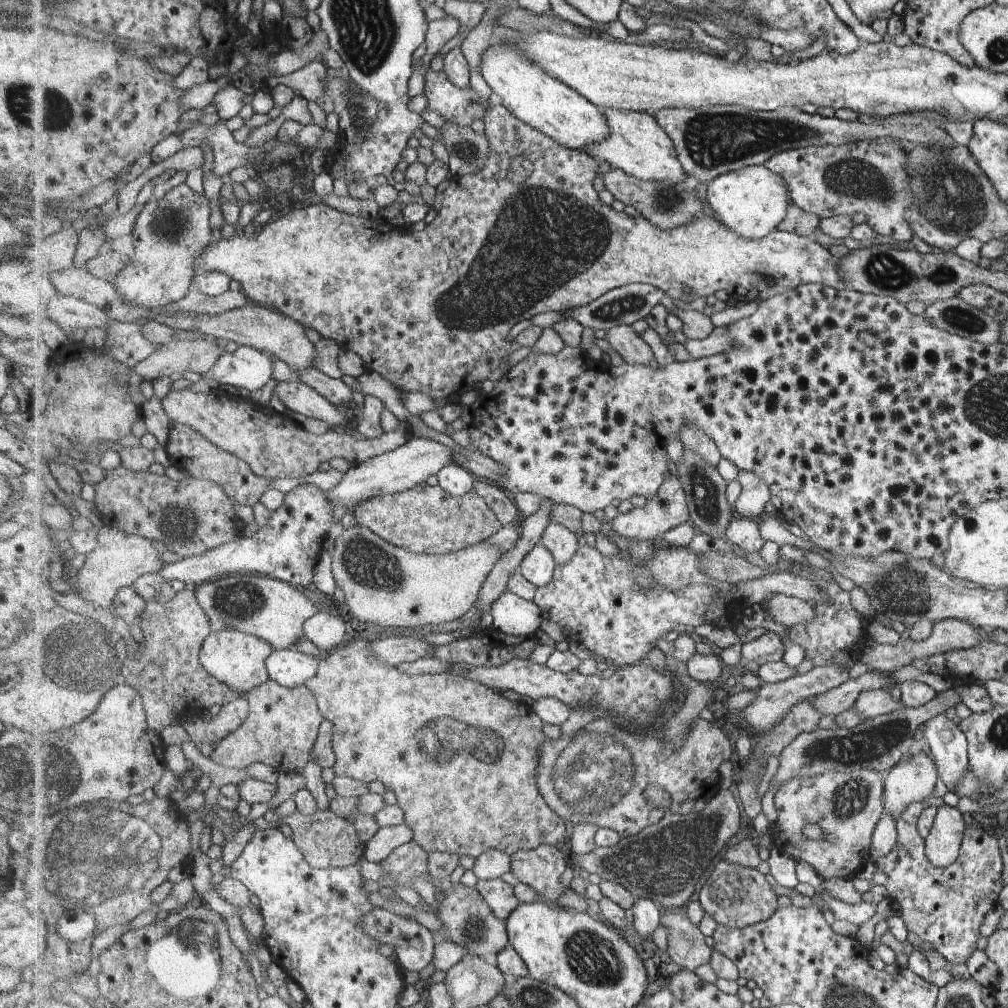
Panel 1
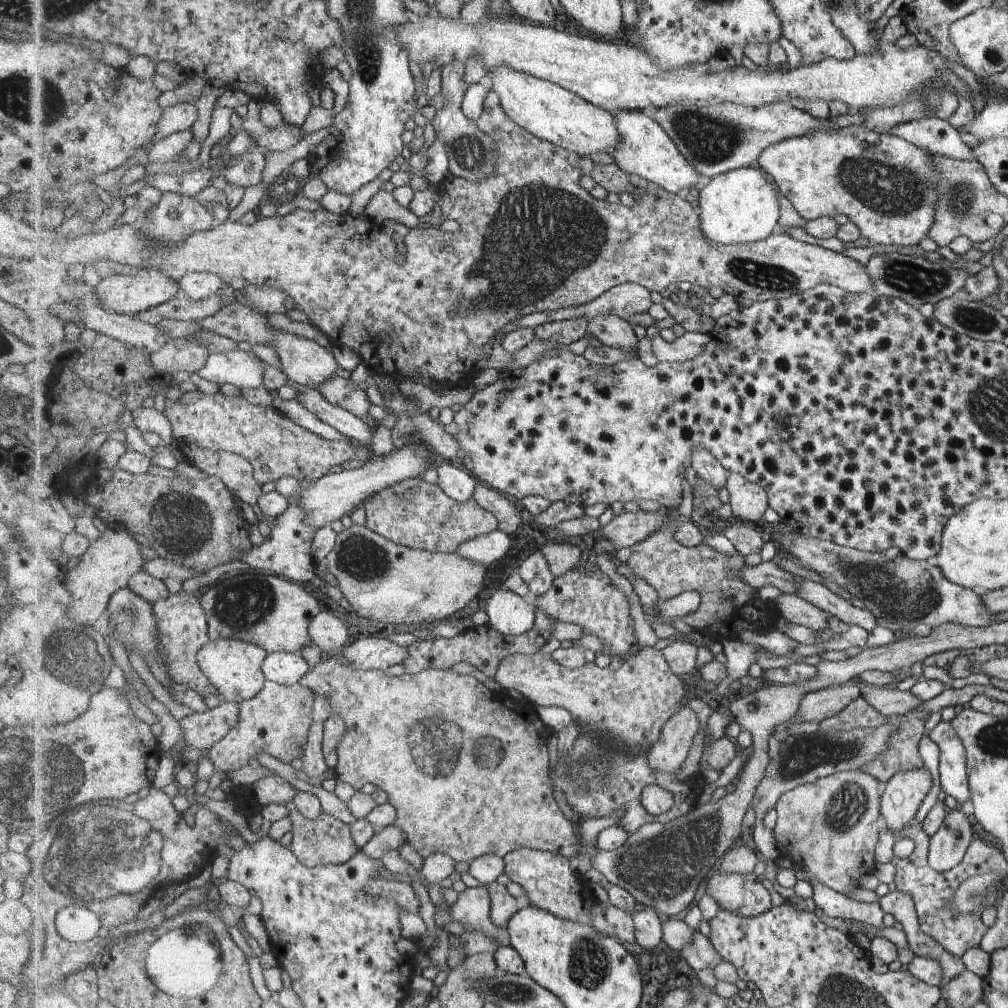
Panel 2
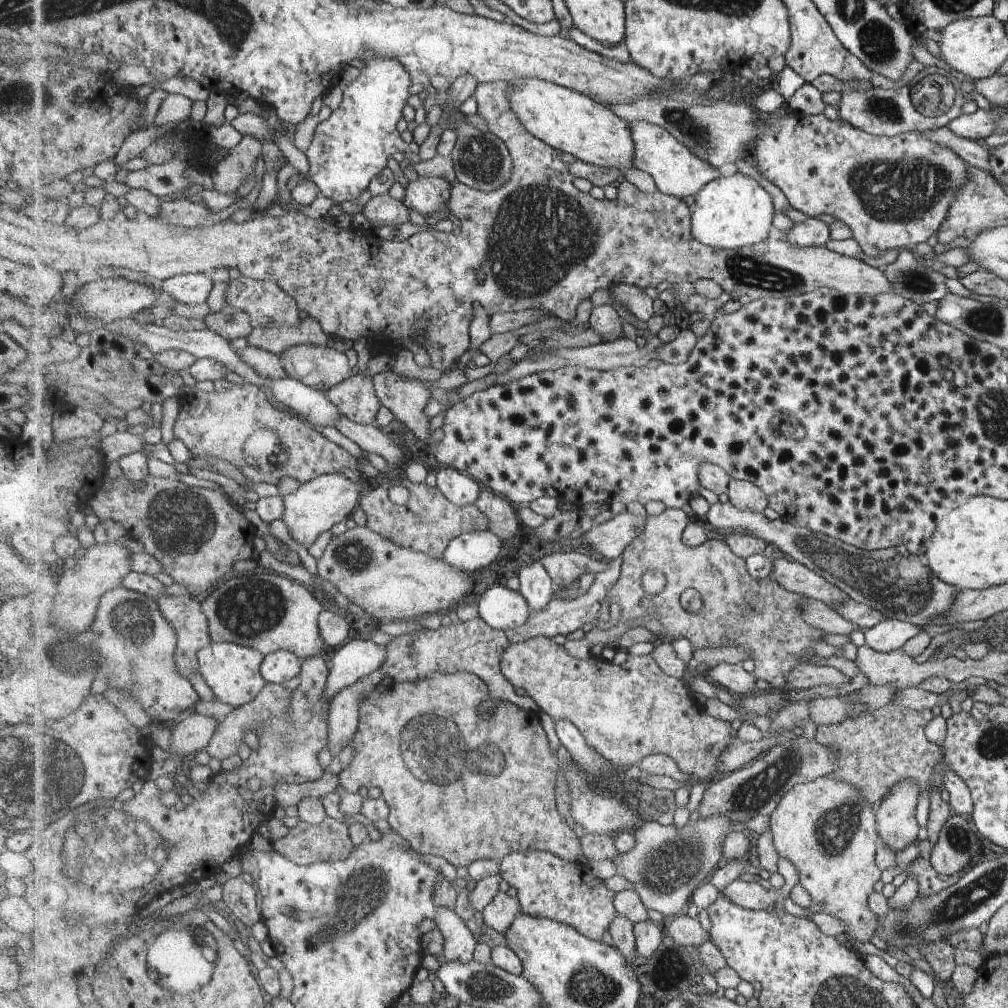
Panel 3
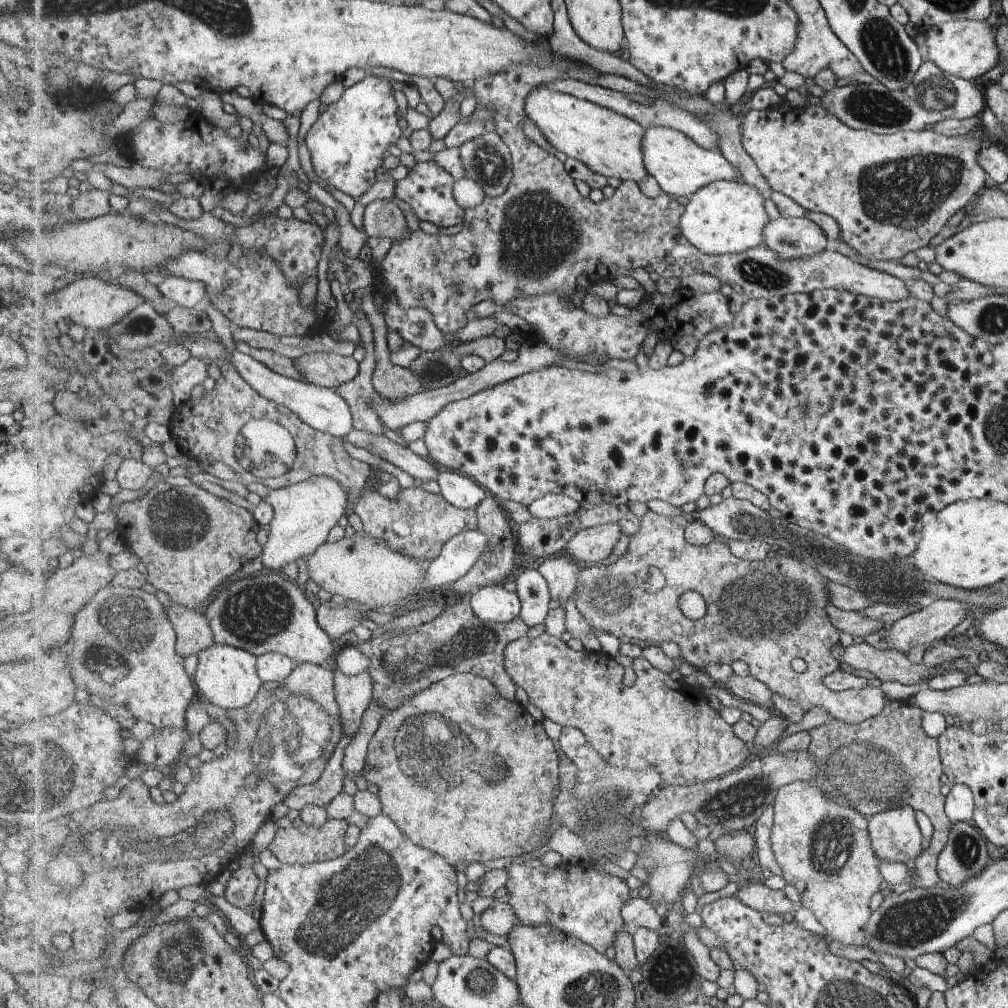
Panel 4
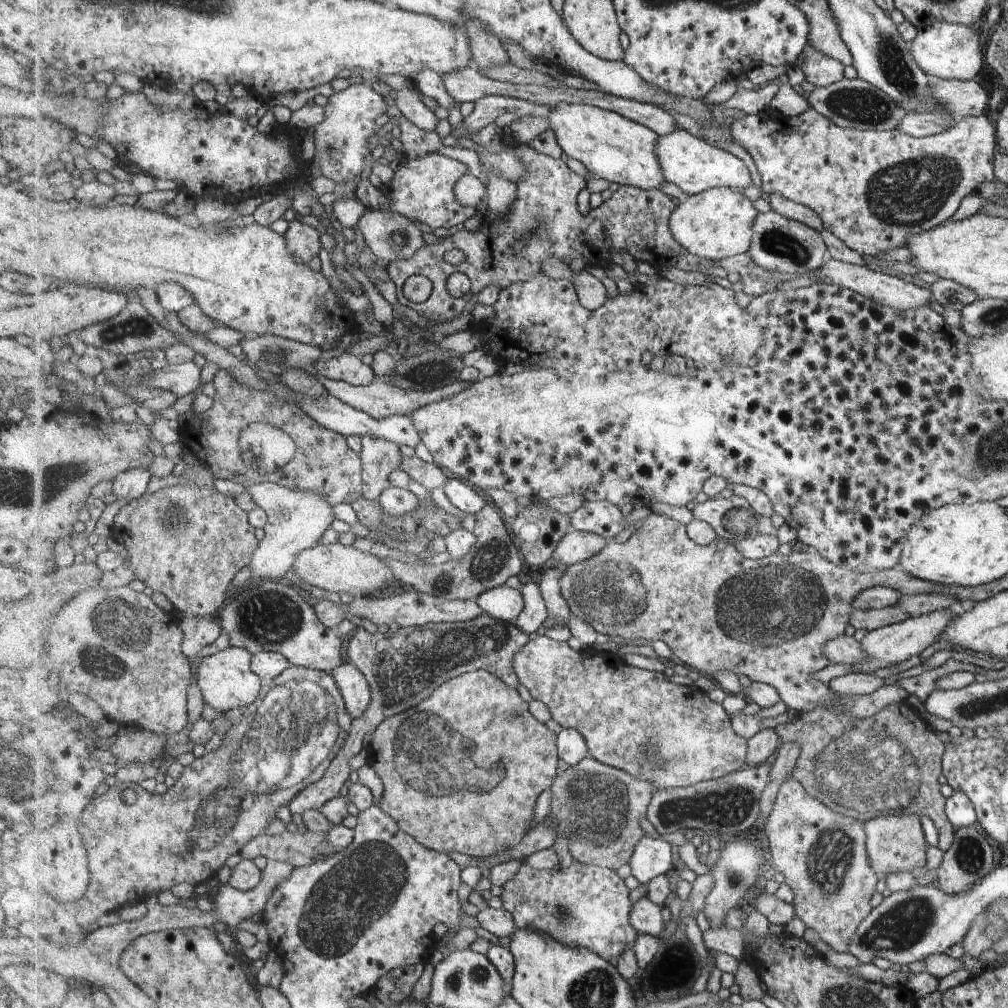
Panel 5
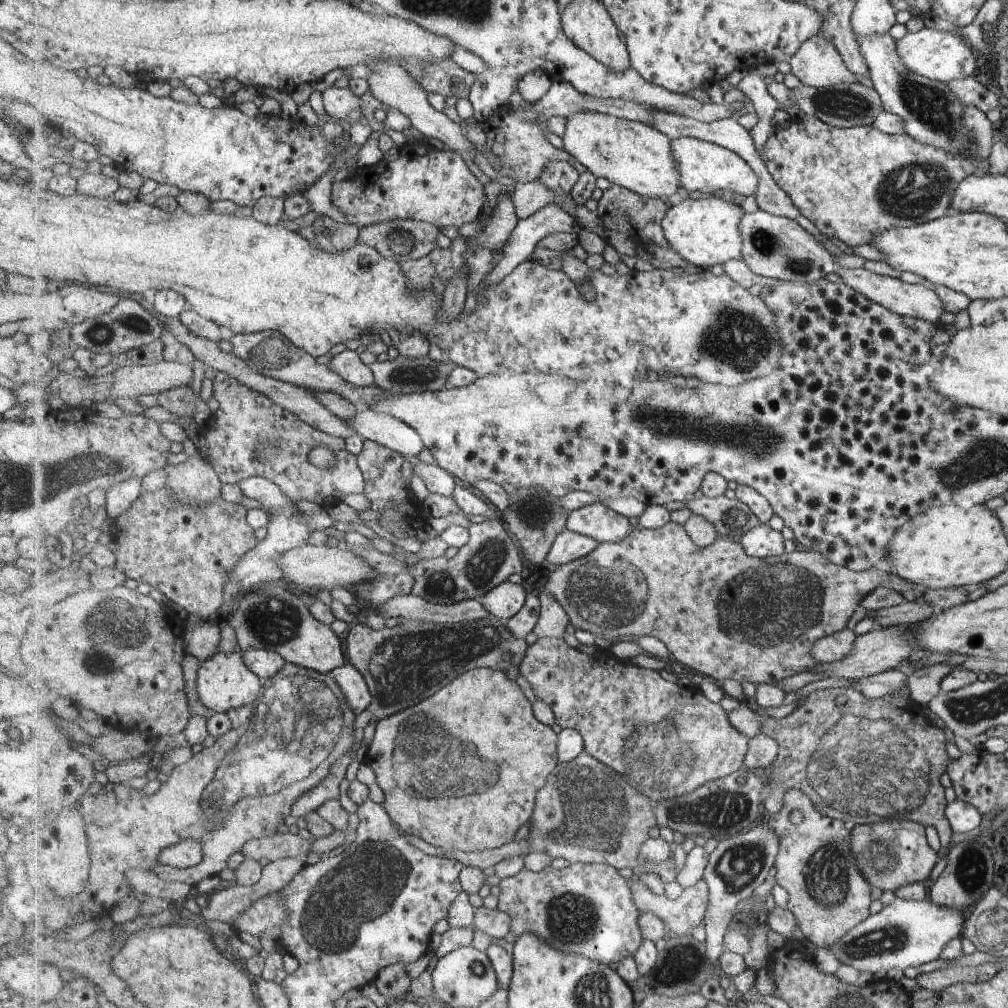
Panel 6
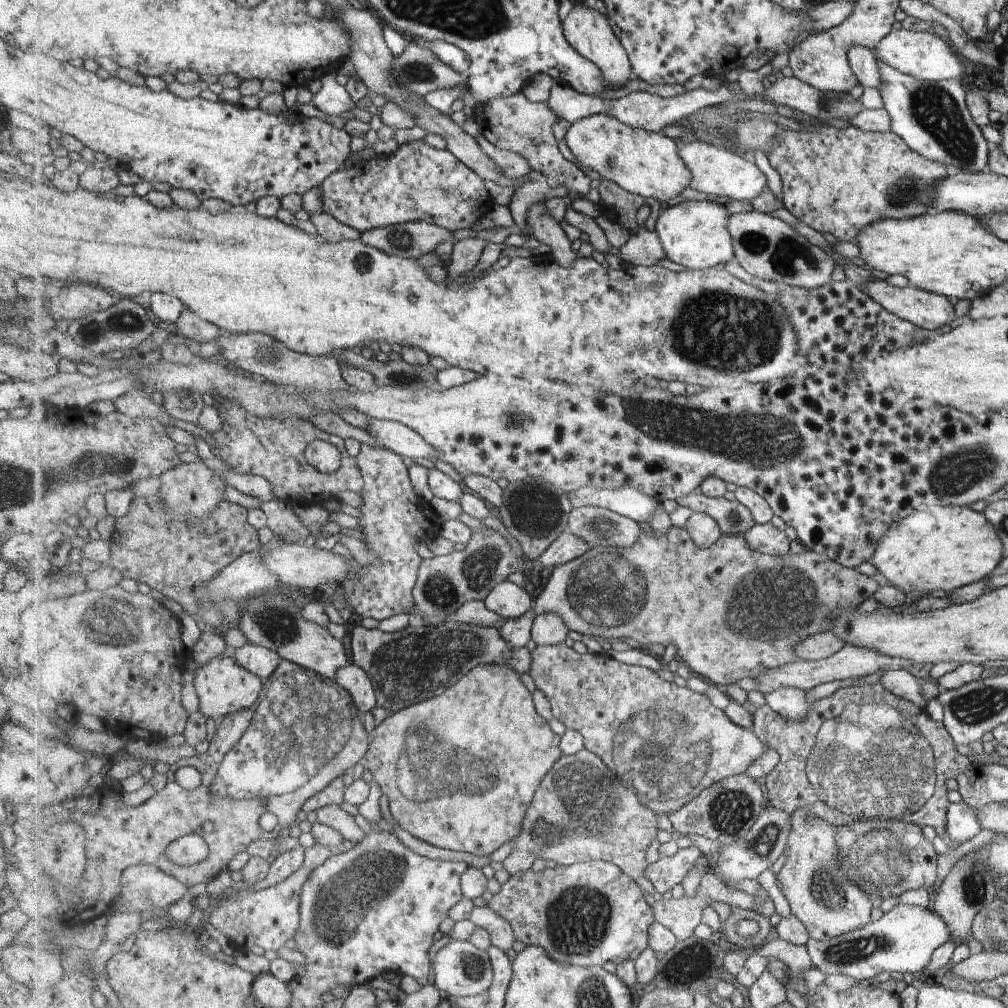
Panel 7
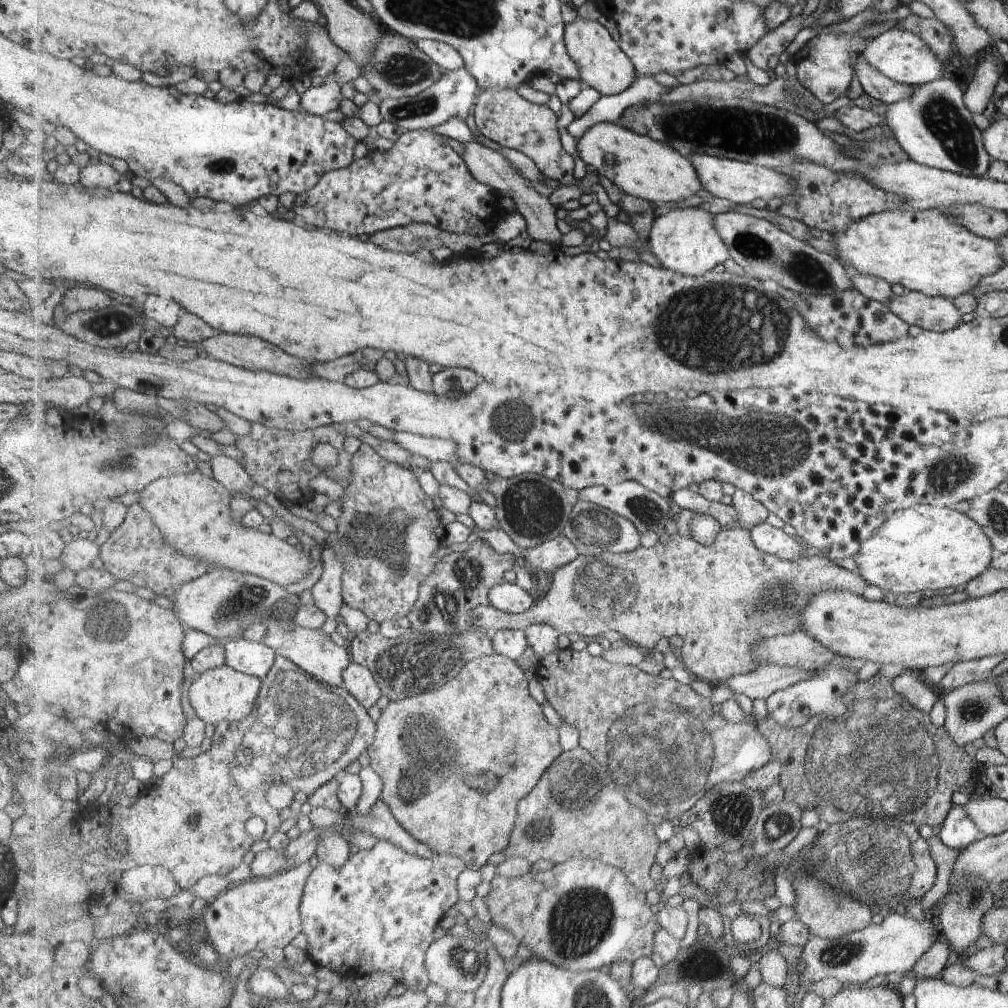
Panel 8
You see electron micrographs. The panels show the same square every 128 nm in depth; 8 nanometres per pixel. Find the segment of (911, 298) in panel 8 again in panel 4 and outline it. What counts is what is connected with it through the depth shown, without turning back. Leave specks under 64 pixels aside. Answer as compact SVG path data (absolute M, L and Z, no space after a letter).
M521 65L520 67L512 67L504 73L499 73L487 78L479 79L472 84L476 104L488 107L494 116L493 122L495 122L495 130L501 135L501 138L507 143L507 146L512 152L514 177L512 183L508 186L507 192L501 196L493 198L492 196L486 196L485 200L476 207L468 208L465 210L463 227L456 235L443 236L439 234L427 234L421 229L417 229L414 233L399 241L394 241L391 244L391 249L388 251L385 258L377 266L377 278L383 282L386 289L393 289L395 295L395 304L401 308L410 309L413 307L428 308L434 316L437 326L444 332L446 337L453 337L456 339L456 345L461 346L459 340L459 332L461 332L465 326L468 325L467 312L471 310L475 304L479 304L481 300L493 301L498 309L506 309L515 299L527 299L537 295L548 295L549 293L558 293L562 299L567 299L569 303L573 302L573 294L577 292L577 280L579 276L585 276L591 281L598 280L611 281L615 278L632 277L634 267L642 267L647 273L655 271L659 275L663 275L665 278L687 278L692 274L711 273L714 277L717 277L723 284L728 284L733 289L738 289L745 294L746 299L762 299L771 297L784 297L791 293L812 293L821 289L841 289L844 291L851 291L853 294L867 295L873 298L881 299L882 301L895 302L908 296L908 288L901 280L894 276L879 271L863 264L859 264L857 260L841 254L841 252L824 250L819 254L813 256L807 255L803 258L796 258L791 260L782 259L773 249L770 249L767 245L759 245L752 249L746 250L742 253L729 253L728 255L708 255L703 252L699 247L696 247L693 243L689 242L689 239L682 233L681 230L681 217L685 212L687 200L682 197L674 197L673 194L667 194L662 192L658 197L648 197L635 181L622 181L621 184L615 189L615 192L611 197L604 198L602 201L596 203L590 200L589 197L585 198L576 185L576 180L572 177L572 174L568 173L566 169L566 163L561 162L559 158L555 158L554 155L549 154L547 150L543 150L541 146L537 146L535 142L532 142L525 136L523 132L523 124L525 124L526 110L524 109L525 101L528 98L528 94L532 92L535 87L543 86L546 83L555 83L558 78L563 78L565 74L561 74L561 71L557 68L542 69L539 67L532 67L531 65Z

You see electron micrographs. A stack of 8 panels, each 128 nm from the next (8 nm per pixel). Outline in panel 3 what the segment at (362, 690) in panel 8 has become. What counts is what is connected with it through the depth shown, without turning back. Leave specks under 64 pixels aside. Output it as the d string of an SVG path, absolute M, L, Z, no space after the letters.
M381 669L367 674L363 680L345 687L332 700L330 706L327 748L344 747L351 744L356 735L360 721L360 704L366 699L366 694L387 674Z

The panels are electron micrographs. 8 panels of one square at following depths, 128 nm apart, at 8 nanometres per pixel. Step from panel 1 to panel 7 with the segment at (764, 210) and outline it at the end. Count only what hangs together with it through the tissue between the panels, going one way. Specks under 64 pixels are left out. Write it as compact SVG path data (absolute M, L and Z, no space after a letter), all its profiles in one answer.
M715 199L684 200L678 205L663 209L656 222L656 231L664 244L669 260L682 264L692 271L703 270L735 260L733 235L728 227L732 216L725 205Z

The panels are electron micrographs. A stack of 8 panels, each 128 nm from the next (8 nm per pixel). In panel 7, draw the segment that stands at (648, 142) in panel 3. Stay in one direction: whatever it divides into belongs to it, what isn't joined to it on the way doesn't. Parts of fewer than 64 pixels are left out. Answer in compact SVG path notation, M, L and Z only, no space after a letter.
M693 138L680 141L679 152L692 172L690 188L711 195L712 199L716 196L727 196L732 200L752 202L767 188L767 176L752 162L751 157L745 158L743 154L723 146Z

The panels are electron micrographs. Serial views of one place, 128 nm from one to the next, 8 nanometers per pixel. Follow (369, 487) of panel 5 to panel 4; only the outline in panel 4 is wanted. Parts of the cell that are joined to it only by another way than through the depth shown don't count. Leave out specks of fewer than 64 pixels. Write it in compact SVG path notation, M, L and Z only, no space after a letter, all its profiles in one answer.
M369 338L365 347L365 356L359 362L359 374L334 390L349 403L349 410L353 416L353 429L382 435L382 422L373 408L377 392L372 383L372 376L378 363L377 358L375 340Z

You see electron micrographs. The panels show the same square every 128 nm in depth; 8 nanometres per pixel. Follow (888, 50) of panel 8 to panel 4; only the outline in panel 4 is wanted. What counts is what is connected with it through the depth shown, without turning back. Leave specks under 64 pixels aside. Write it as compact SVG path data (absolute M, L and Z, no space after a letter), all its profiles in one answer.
M984 20L947 21L932 26L924 35L928 60L942 72L962 79L973 80L985 74L989 68L995 66L997 56L1000 56L999 47L993 42L996 34L993 34L993 28Z

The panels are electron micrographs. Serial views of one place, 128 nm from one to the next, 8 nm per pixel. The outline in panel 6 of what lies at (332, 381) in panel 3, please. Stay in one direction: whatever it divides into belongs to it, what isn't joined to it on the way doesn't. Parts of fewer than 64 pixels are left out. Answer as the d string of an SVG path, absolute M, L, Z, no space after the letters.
M344 349L330 360L326 360L329 368L338 372L345 380L360 387L376 384L376 378L370 365L354 350Z

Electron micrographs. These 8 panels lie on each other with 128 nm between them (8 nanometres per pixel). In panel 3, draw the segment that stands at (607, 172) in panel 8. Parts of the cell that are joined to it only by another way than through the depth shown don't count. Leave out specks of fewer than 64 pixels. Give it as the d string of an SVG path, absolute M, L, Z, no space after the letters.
M537 77L516 81L513 86L512 93L508 94L511 107L532 135L536 135L537 138L549 143L561 152L569 152L579 161L597 165L601 168L619 169L621 172L633 168L636 142L633 140L631 124L618 115L612 107L597 102L589 95L581 94L576 90Z

